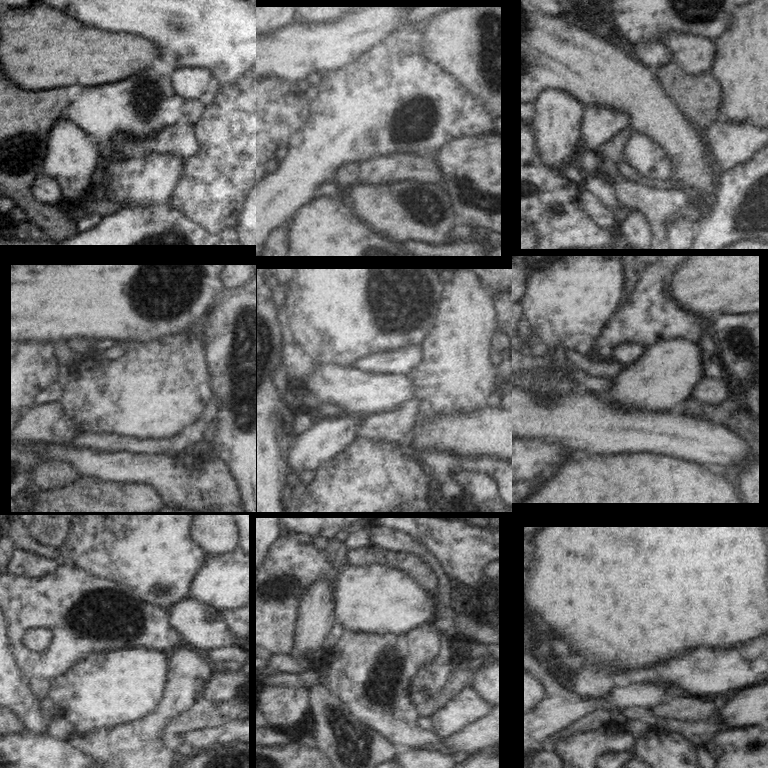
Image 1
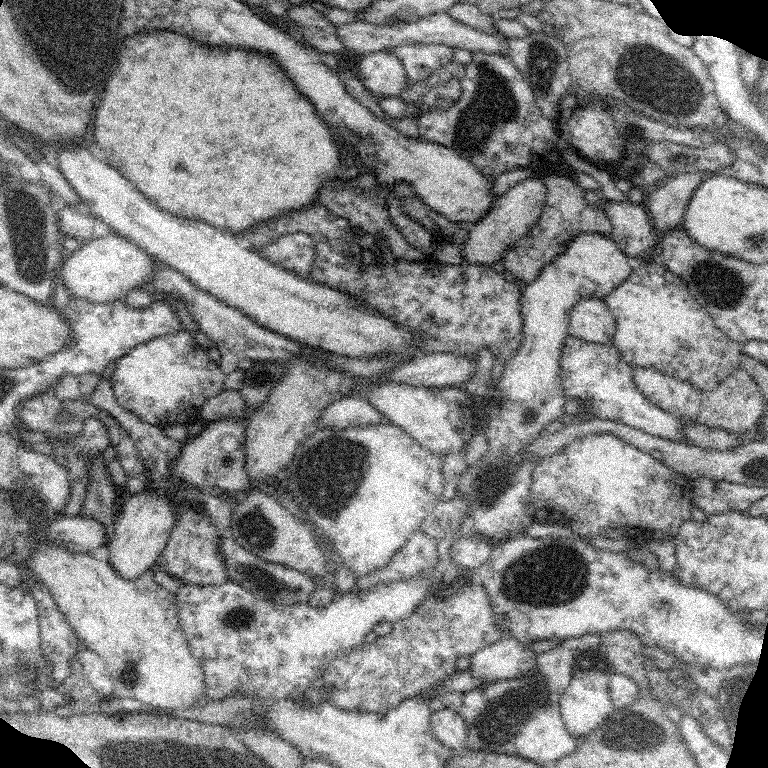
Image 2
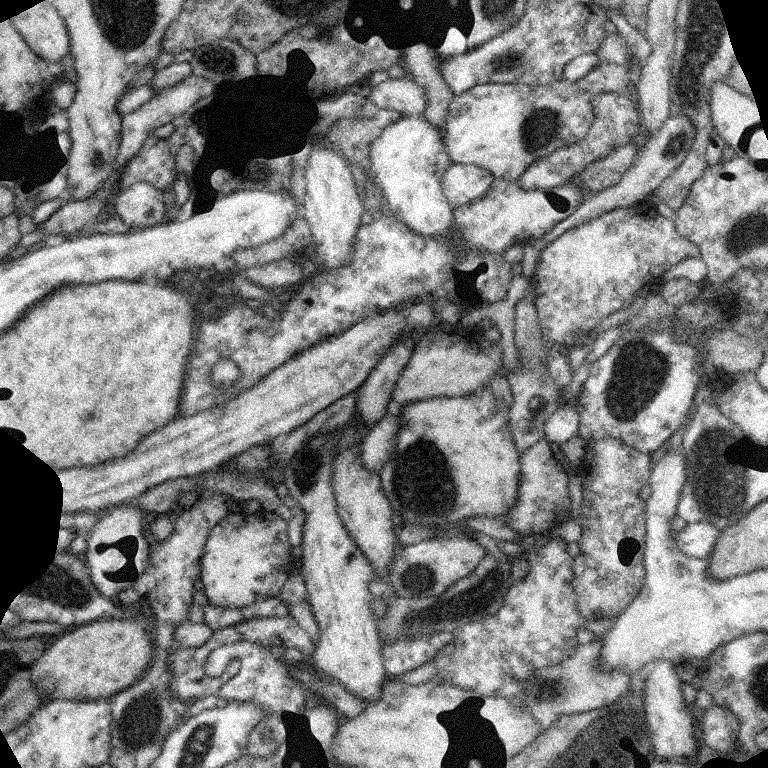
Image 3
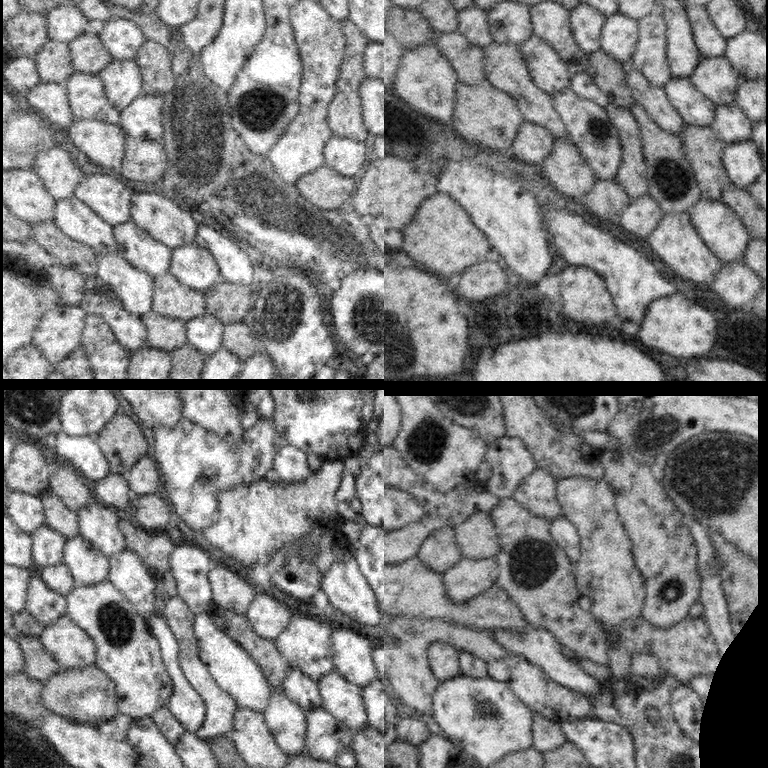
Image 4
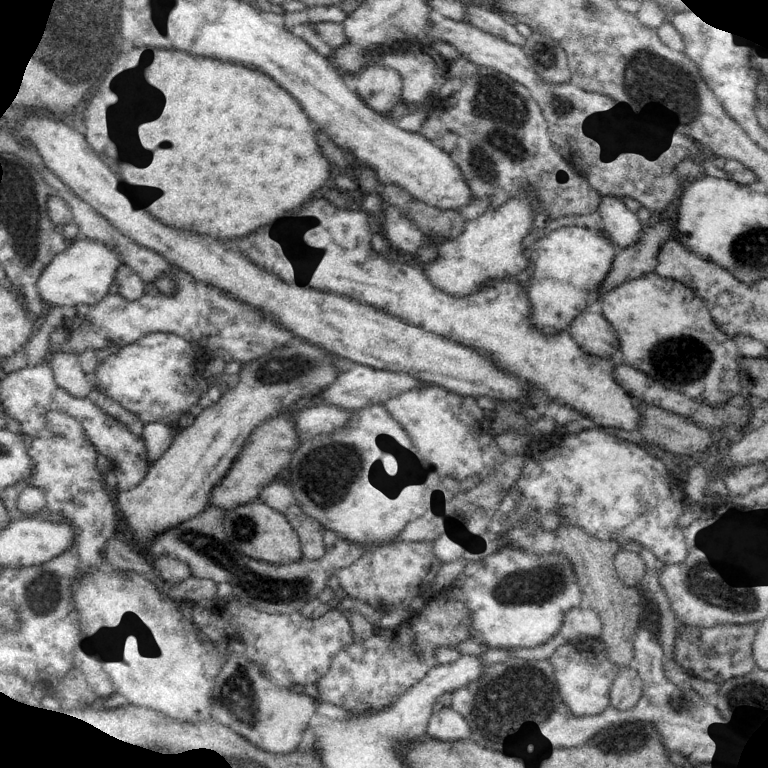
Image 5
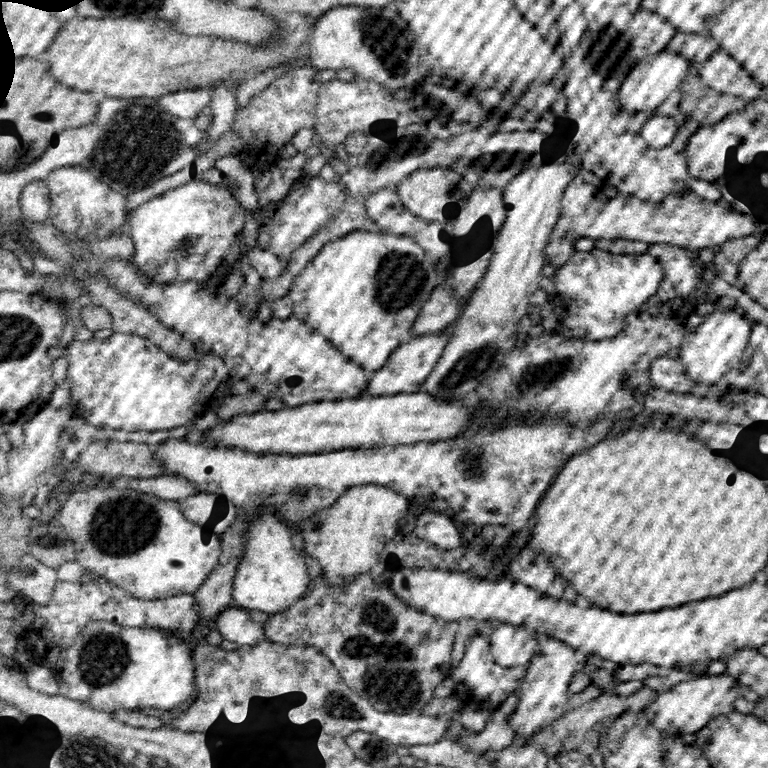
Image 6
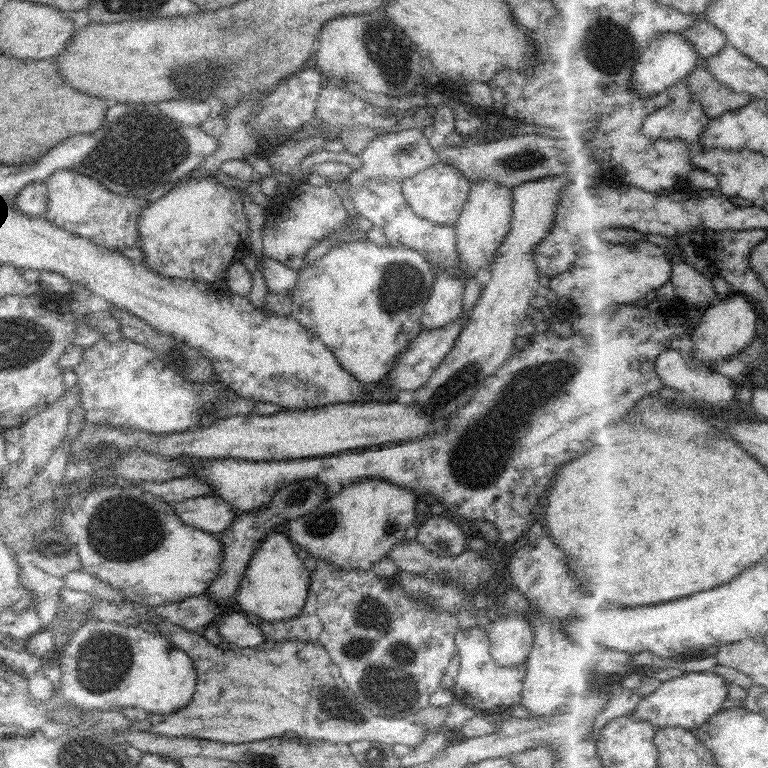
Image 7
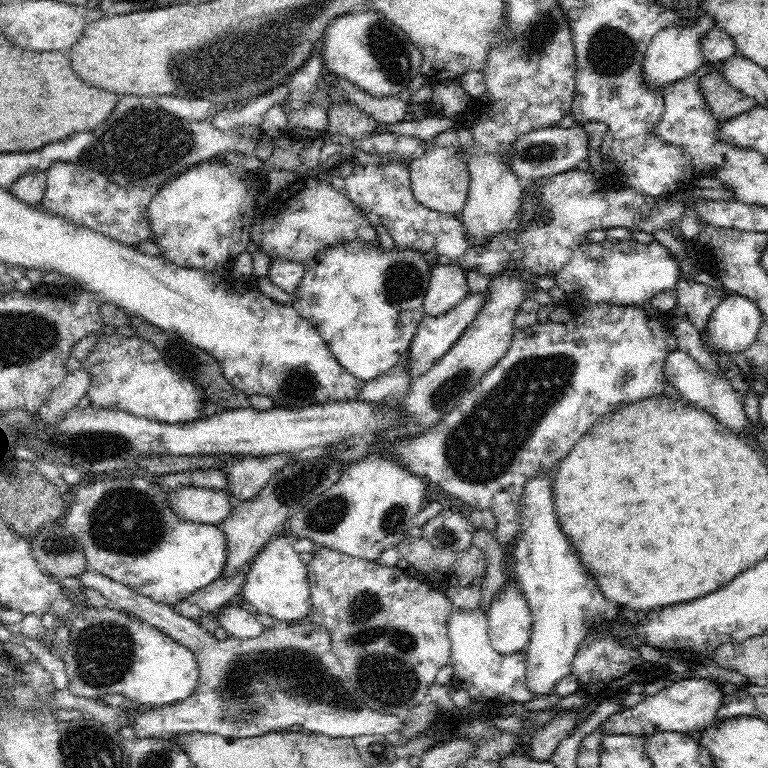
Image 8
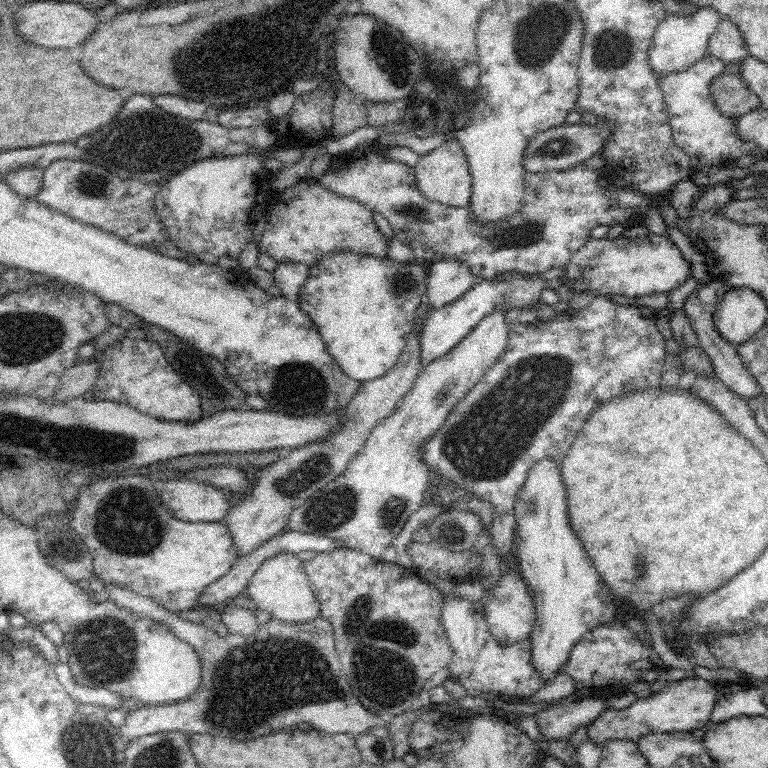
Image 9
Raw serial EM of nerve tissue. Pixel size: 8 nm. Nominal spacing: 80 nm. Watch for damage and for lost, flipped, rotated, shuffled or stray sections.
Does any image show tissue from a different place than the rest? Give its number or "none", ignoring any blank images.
4

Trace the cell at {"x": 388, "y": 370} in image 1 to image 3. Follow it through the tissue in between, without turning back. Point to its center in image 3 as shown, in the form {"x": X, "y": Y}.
{"x": 379, "y": 444}

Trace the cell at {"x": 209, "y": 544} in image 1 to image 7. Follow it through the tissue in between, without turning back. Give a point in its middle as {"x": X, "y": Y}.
{"x": 210, "y": 513}

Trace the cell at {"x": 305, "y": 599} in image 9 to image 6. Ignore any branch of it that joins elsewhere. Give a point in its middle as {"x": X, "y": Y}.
{"x": 271, "y": 576}

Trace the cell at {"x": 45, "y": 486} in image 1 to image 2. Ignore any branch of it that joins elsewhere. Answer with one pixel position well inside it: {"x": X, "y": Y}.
{"x": 708, "y": 437}

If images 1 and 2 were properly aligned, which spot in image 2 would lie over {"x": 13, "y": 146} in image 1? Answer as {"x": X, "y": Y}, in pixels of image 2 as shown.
{"x": 633, "y": 740}

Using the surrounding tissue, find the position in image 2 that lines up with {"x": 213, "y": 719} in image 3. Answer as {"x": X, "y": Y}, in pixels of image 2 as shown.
{"x": 14, "y": 451}

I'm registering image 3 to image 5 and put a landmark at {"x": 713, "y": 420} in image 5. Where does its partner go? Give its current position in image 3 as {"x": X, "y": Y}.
{"x": 610, "y": 141}

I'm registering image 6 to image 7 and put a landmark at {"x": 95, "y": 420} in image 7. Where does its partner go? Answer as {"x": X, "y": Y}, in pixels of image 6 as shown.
{"x": 95, "y": 415}

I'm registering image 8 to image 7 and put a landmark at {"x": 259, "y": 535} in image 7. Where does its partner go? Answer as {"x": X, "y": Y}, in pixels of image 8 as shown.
{"x": 259, "y": 530}

